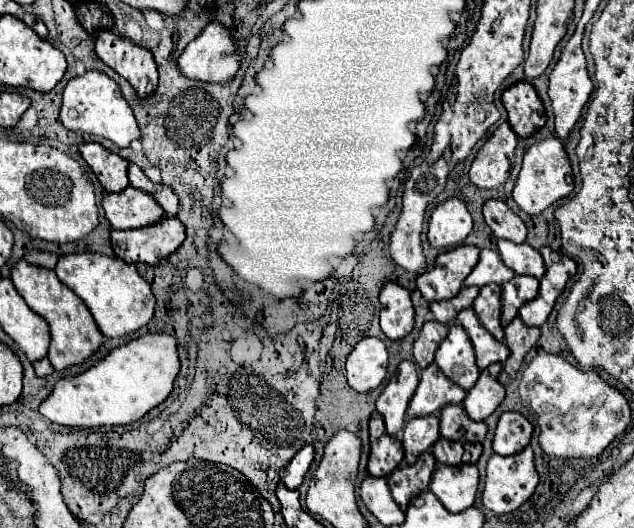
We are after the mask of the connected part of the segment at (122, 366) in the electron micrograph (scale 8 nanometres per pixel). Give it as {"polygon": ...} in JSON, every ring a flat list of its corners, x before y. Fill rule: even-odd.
{"polygon":[[165,333,143,335,131,339,115,349,111,349,103,359,99,359,91,369,73,375,61,377,49,397,39,405,39,413,53,423,65,427,97,427,97,425,127,425,139,421,147,411,157,407,167,399,173,389,173,381,179,373,179,355,177,355,177,341]]}

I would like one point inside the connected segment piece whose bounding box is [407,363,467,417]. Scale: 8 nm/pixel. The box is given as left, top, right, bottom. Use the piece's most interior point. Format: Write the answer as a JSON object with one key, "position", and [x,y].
{"position":[435,391]}

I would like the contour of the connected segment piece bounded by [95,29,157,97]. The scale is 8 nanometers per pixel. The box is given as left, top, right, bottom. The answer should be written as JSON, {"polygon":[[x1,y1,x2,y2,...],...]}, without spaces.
{"polygon":[[99,29,95,33,95,53,123,75,141,97,149,97,157,89,157,65,149,49,115,31]]}

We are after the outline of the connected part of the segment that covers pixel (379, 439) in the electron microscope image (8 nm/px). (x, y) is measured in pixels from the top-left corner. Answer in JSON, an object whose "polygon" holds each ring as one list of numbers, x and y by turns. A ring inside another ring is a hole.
{"polygon":[[375,411,369,419,369,439,371,439,371,453,367,469,373,477,387,477,395,471,403,459,401,441,391,437,385,431,381,415]]}

